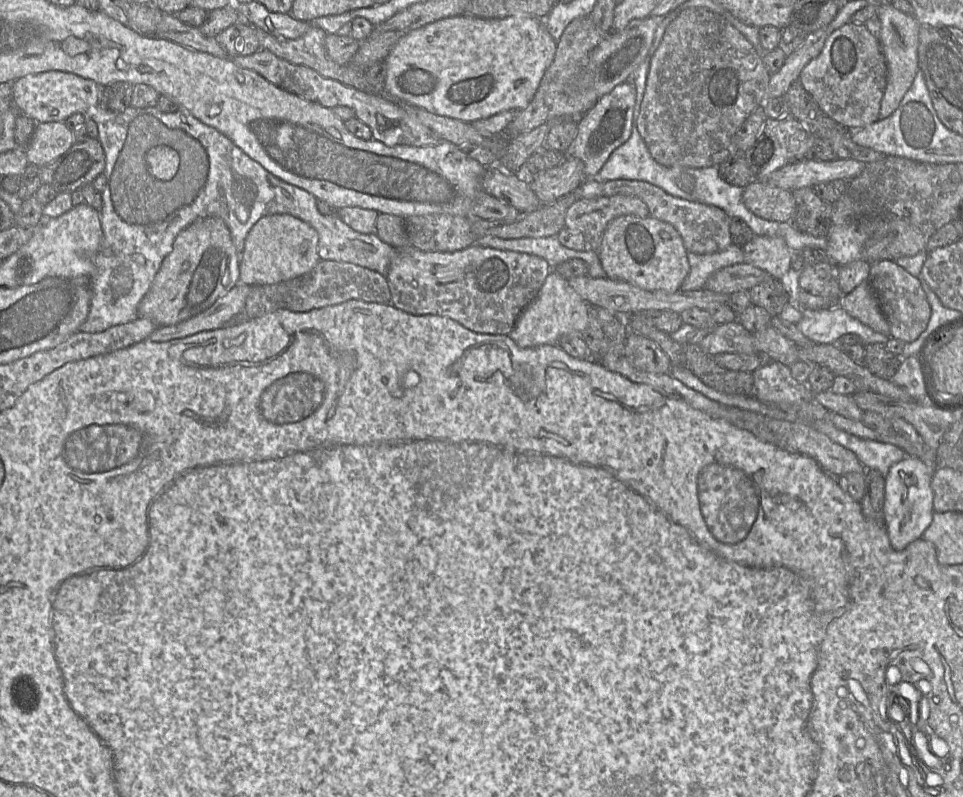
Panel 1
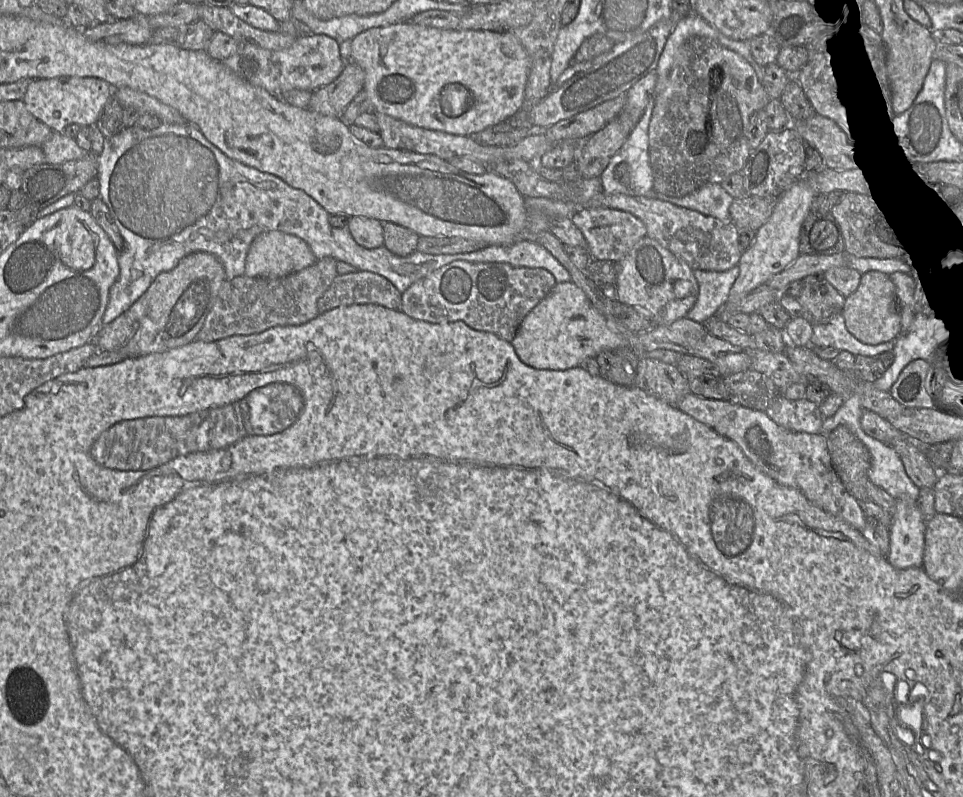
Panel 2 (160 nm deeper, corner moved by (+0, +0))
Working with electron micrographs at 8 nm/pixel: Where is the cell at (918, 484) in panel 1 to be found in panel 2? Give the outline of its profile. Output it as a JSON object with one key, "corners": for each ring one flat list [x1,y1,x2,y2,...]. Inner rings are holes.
{"corners":[[896,499,891,516,890,547,886,559,896,569,922,567,927,522,917,501]]}

